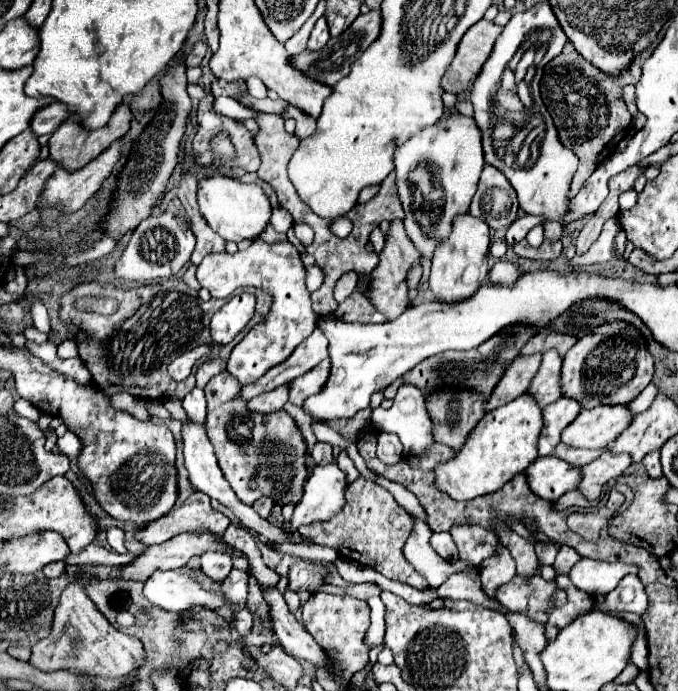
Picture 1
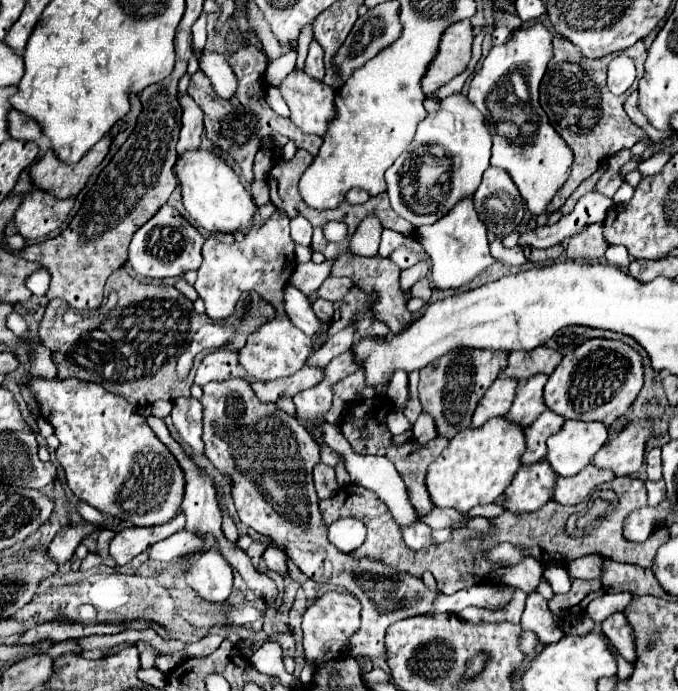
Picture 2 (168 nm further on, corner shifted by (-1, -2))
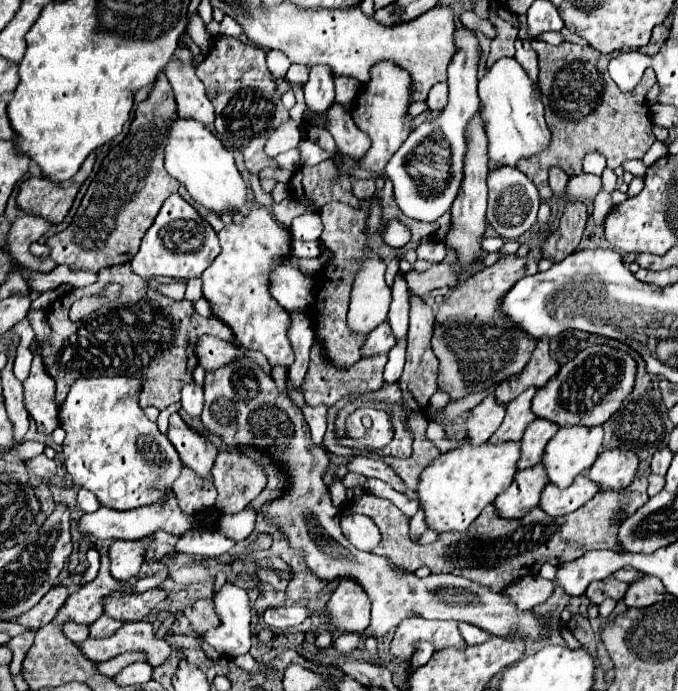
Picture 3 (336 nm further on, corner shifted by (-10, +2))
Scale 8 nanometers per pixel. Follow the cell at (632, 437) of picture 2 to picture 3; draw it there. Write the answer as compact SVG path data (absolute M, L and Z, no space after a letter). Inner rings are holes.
M608 450L598 456L592 468L586 472L590 480L594 480L600 492L606 490L624 490L630 486L638 470L638 456L630 450Z

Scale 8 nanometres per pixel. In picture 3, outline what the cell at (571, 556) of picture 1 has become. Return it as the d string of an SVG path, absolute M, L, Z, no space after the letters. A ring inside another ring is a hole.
M626 566L626 568L622 568L622 570L618 570L616 574L614 574L618 580L622 580L622 582L626 582L626 584L632 584L634 580L640 580L644 574L642 572L638 572L636 568L630 568L630 566Z

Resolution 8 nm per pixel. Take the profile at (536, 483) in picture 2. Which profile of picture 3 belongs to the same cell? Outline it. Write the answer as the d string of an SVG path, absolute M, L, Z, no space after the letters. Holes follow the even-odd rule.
M542 464L520 470L514 474L514 482L494 500L502 518L522 518L534 506L538 506L540 492L548 484L546 470Z

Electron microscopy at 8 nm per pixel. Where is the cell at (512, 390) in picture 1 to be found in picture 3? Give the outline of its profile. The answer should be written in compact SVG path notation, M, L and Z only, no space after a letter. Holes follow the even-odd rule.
M494 396L484 398L466 418L466 424L464 424L466 438L476 446L484 444L498 430L504 414L506 414L506 406L498 404Z

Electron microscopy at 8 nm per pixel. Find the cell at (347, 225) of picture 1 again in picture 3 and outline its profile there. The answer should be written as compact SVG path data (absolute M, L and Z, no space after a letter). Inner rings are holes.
M318 212L312 214L302 214L292 220L290 224L290 234L294 240L320 240L322 234L322 220Z

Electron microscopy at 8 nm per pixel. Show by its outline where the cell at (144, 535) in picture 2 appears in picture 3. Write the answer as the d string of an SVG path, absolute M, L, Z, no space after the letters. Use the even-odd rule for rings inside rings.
M144 538L144 540L136 540L136 542L116 540L116 542L108 548L110 574L112 574L118 582L126 582L126 580L138 576L140 566L142 566L142 562L144 562L146 548L148 548L150 542L152 542L152 538Z

